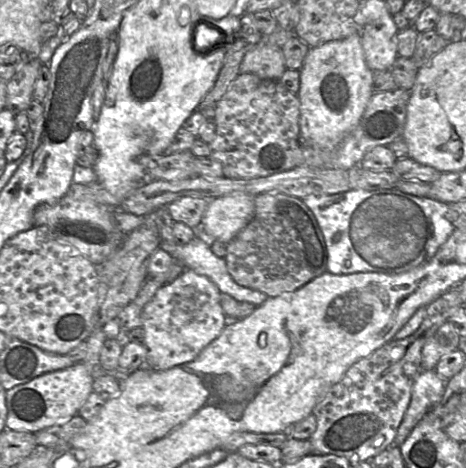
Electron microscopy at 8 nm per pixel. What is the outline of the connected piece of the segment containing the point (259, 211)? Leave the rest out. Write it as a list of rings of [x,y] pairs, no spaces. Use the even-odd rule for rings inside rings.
[[[284,193],[255,196],[252,219],[226,244],[225,262],[233,280],[275,298],[295,292],[327,270],[328,254],[312,211],[297,197]]]

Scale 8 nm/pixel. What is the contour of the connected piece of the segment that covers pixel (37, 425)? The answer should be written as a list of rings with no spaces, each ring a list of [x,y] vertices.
[[[95,329],[85,340],[87,355],[84,360],[64,369],[43,373],[25,384],[6,390],[6,428],[36,433],[46,427],[64,424],[78,415],[79,409],[93,392],[97,368],[100,368],[100,351],[105,340],[101,329]]]

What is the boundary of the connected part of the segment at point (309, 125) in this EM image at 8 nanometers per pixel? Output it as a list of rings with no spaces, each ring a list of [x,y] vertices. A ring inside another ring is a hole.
[[[359,33],[310,48],[300,69],[301,144],[332,150],[358,125],[372,97],[373,70],[365,61]]]

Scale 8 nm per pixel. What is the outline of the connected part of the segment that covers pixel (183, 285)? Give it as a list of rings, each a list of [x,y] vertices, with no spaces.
[[[190,269],[159,288],[142,309],[143,345],[147,349],[145,366],[163,371],[189,363],[214,341],[228,321],[221,307],[220,293],[215,284]]]

